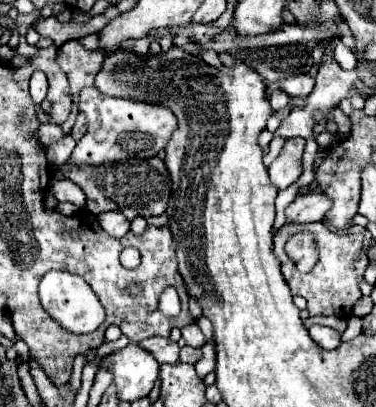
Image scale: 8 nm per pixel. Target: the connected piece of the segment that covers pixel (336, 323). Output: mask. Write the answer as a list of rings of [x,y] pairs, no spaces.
[[[315,316],[309,317],[304,320],[305,327],[309,329],[313,324],[320,324],[336,329],[338,332],[343,333],[347,327],[345,319],[336,316]]]

